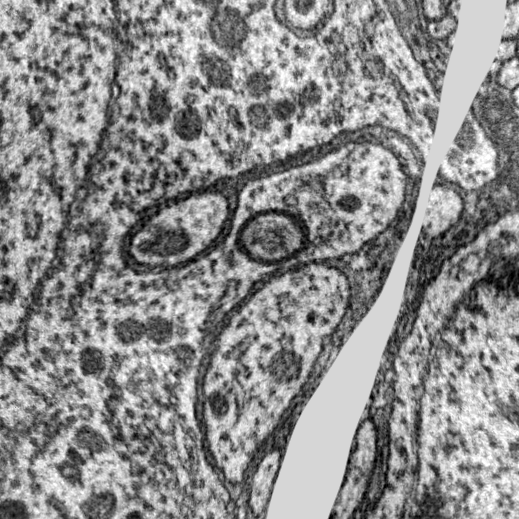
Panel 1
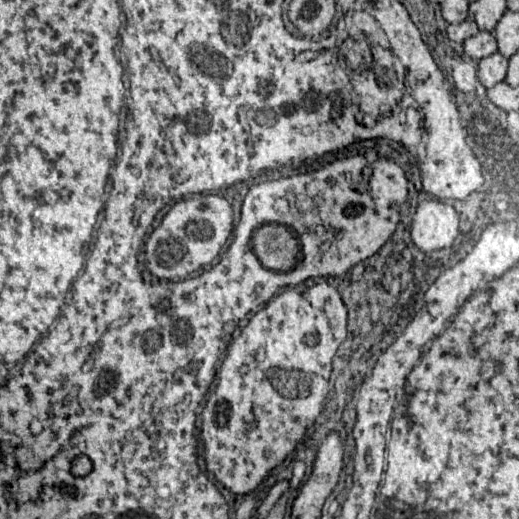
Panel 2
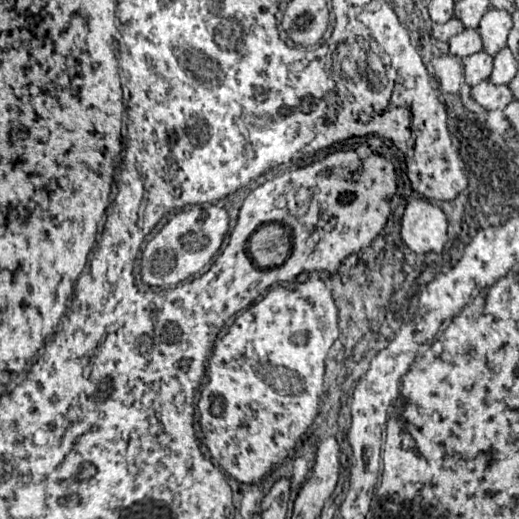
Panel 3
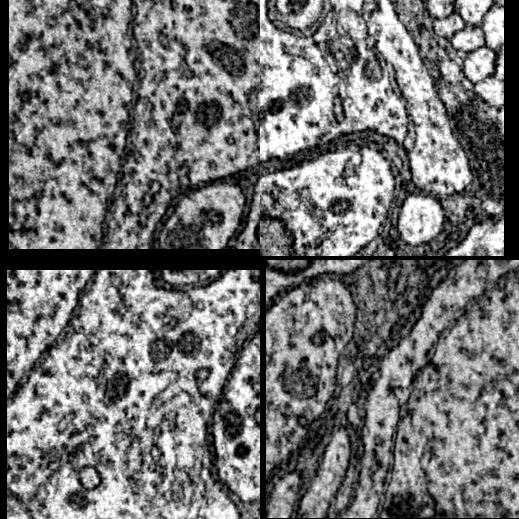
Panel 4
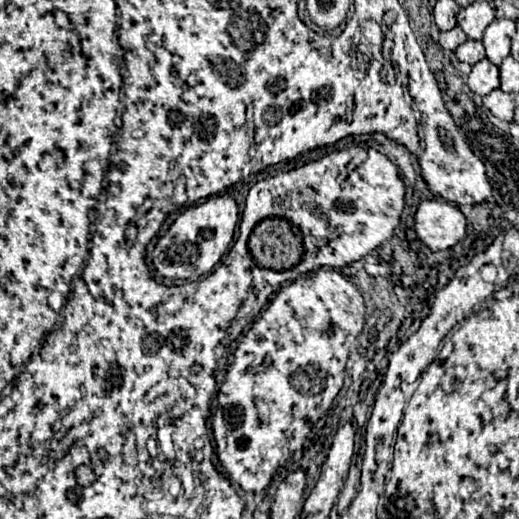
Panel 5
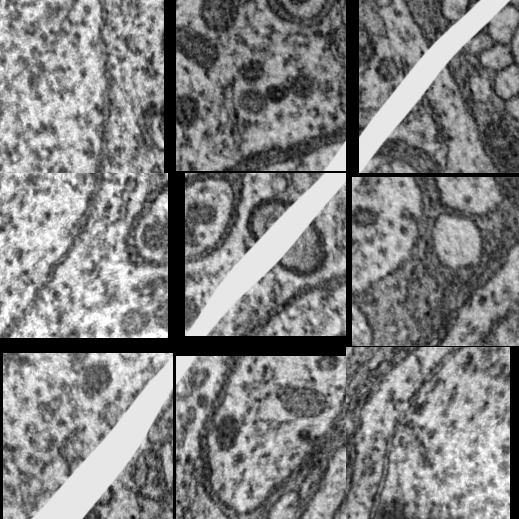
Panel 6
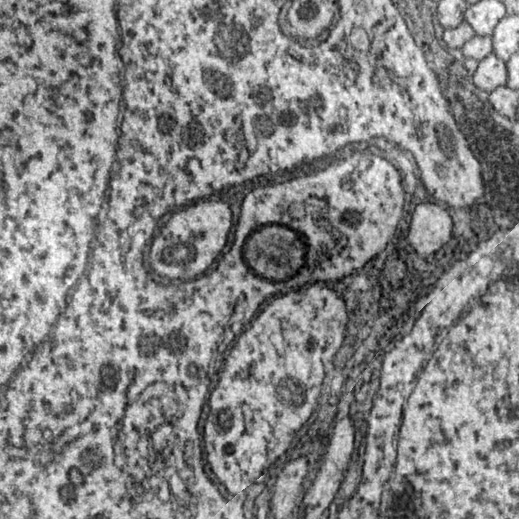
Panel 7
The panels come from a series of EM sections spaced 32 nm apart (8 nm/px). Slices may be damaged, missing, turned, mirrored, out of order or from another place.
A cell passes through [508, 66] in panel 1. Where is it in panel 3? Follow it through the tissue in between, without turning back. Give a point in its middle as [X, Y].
[478, 68]

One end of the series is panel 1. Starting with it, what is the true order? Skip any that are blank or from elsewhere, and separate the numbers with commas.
1, 7, 5, 4, 6, 2, 3

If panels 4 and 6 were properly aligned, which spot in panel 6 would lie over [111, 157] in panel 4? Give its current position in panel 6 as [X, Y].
[89, 162]

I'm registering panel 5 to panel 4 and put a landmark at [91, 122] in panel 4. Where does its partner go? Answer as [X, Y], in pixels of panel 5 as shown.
[67, 127]

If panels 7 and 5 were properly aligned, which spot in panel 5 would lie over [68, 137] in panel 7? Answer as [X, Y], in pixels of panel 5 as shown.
[60, 124]

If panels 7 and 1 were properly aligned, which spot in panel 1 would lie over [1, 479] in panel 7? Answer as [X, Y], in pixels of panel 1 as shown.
[0, 456]

